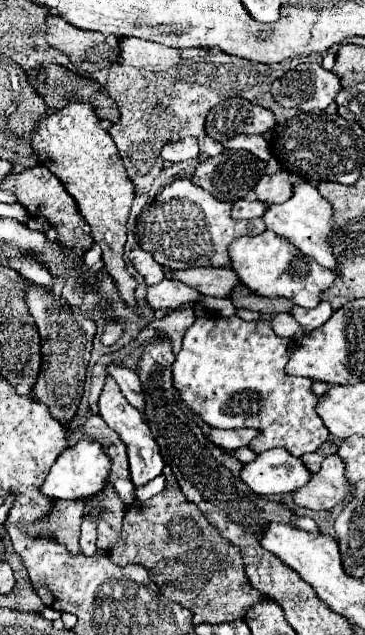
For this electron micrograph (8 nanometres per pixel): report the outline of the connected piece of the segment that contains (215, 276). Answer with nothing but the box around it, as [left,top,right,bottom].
[166,267,238,297]

